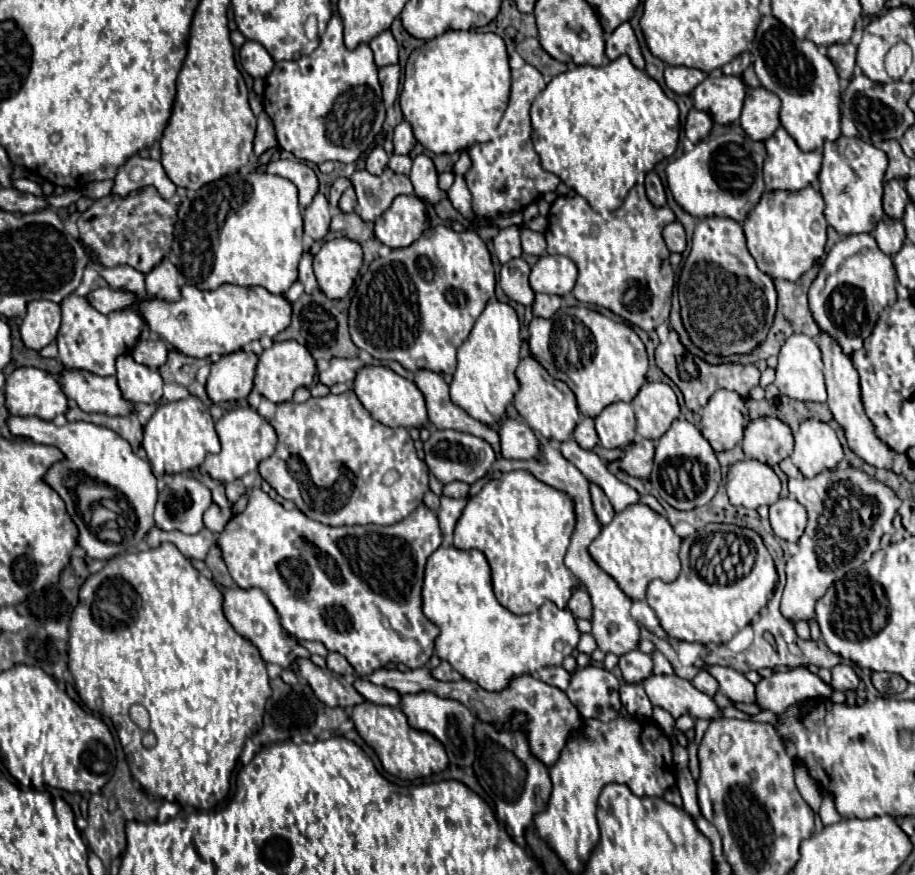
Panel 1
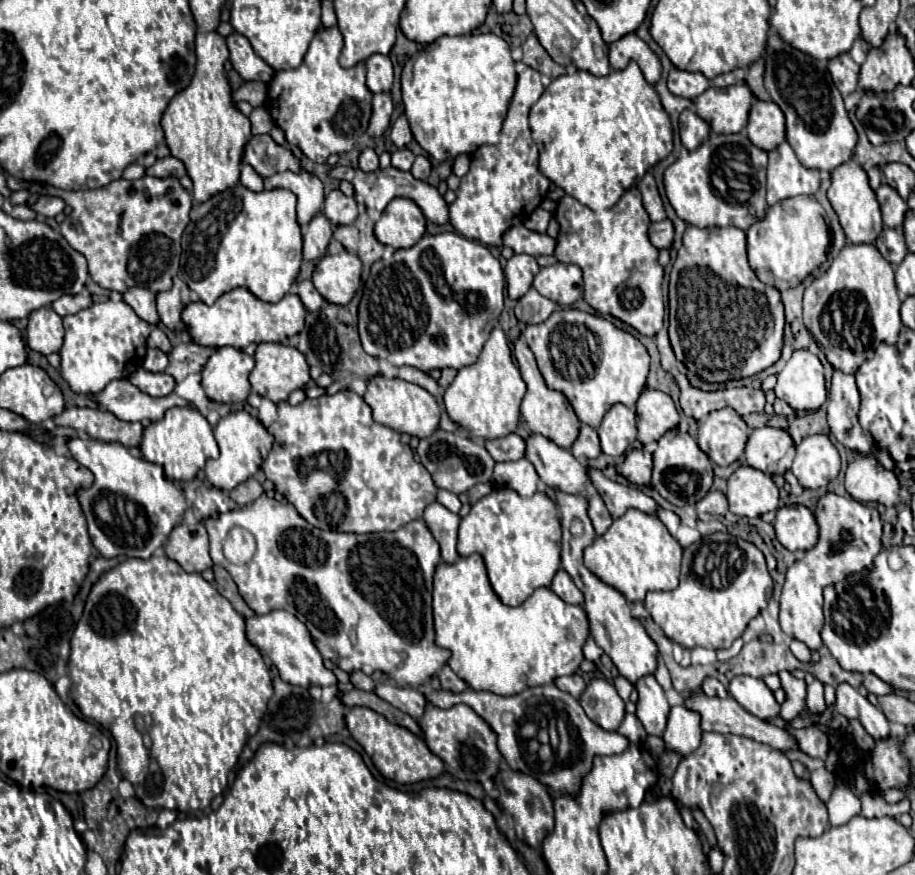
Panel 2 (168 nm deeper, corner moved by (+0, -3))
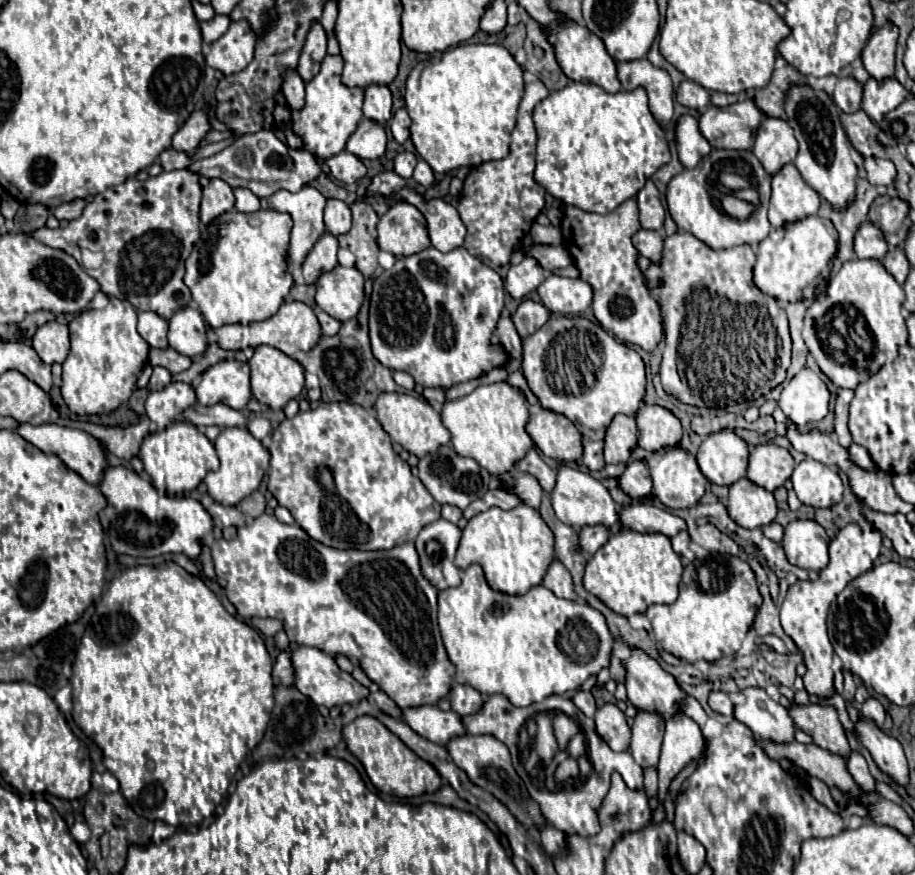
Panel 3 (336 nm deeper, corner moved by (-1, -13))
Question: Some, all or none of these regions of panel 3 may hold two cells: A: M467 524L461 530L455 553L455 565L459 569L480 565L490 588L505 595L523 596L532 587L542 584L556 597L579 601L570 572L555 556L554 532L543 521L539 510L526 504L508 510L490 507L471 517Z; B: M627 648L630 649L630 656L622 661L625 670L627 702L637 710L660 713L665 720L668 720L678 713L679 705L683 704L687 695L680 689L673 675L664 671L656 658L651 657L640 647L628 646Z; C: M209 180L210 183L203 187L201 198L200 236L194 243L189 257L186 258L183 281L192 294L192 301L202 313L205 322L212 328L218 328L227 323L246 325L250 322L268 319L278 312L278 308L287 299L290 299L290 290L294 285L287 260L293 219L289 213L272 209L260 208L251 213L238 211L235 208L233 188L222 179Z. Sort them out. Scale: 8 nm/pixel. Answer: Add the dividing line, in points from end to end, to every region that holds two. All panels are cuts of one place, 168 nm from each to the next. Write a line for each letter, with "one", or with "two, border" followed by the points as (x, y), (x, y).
A: two, border (556, 560), (547, 567), (545, 575), (541, 580), (542, 583)
B: one
C: two, border (234, 208), (225, 210), (202, 225)

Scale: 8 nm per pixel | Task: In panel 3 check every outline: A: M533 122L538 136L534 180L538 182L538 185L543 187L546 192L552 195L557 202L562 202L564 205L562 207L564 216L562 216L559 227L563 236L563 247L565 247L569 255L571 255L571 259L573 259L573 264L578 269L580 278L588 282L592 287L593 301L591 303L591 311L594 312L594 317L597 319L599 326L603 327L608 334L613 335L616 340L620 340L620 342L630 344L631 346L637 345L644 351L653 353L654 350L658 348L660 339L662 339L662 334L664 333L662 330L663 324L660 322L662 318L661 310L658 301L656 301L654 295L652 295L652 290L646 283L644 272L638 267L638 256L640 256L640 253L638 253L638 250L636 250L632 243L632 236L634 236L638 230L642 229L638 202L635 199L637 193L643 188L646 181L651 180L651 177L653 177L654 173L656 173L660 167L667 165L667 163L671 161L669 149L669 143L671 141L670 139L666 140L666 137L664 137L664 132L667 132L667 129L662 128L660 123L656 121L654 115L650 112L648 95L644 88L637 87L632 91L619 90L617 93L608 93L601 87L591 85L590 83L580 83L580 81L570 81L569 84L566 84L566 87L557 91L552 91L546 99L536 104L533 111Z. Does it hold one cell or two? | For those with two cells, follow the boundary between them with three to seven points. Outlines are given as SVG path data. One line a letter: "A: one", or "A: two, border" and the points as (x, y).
A: two, border (634, 198), (624, 200), (606, 214), (589, 212), (573, 204), (566, 203), (564, 205)

